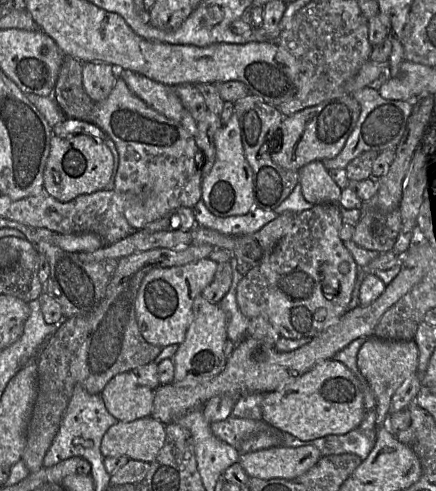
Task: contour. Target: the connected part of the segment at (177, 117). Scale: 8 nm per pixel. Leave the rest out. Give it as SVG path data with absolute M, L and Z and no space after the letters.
M116 68L116 73L148 106L166 118L178 122L182 120L184 107L174 91L174 86L154 81L130 70Z

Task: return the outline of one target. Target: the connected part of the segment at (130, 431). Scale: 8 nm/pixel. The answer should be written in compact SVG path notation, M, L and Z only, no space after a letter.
M152 417L118 421L104 434L101 452L104 457L126 456L151 463L164 446L165 426Z

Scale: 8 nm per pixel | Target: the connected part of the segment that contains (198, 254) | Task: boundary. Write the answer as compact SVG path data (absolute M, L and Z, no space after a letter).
M188 245L181 248L157 248L132 254L117 262L104 300L87 316L64 319L37 356L37 396L26 432L22 460L30 473L38 472L57 435L74 388L82 386L91 394L101 394L117 374L156 361L162 348L148 343L140 333L135 301L141 282L152 269L183 266L209 258L214 247Z

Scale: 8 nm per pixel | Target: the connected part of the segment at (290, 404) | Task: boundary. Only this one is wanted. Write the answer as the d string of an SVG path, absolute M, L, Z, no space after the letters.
M328 359L265 393L262 419L281 432L300 440L314 440L330 434L346 434L359 427L364 417L364 395L360 381L341 362Z

